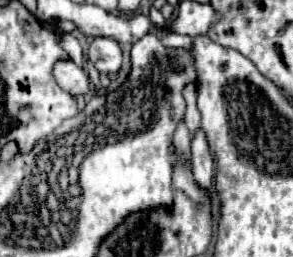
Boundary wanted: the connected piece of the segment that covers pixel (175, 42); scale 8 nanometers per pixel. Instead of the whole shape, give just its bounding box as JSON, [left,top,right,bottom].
[161,32,191,50]

